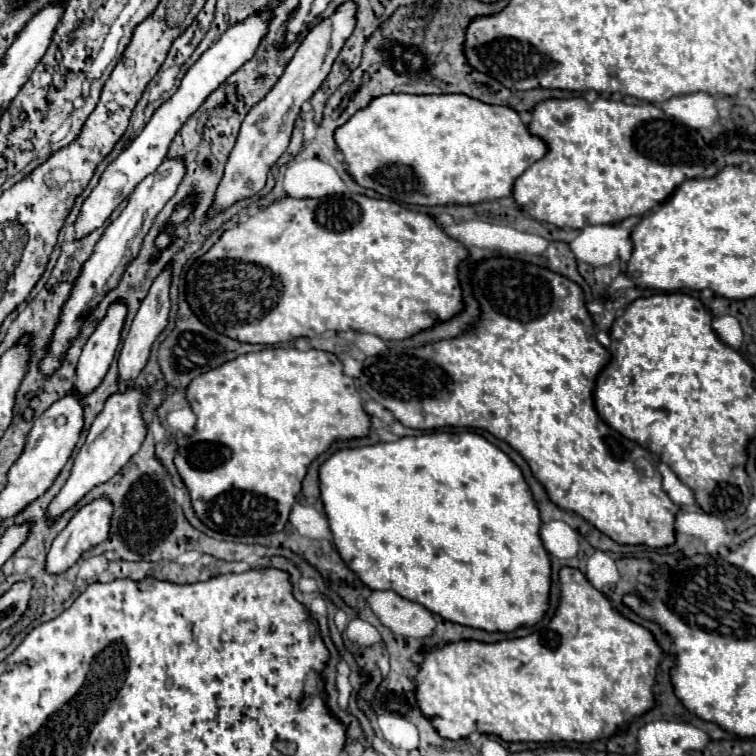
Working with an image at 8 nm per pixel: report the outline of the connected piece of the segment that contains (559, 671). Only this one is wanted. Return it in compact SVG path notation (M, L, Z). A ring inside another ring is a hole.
M560 568L558 572L560 578L560 602L558 608L554 612L554 616L550 618L548 626L540 632L540 634L528 634L522 638L512 638L512 640L500 640L500 642L476 642L476 640L458 640L458 642L448 642L442 648L430 648L424 650L422 656L422 664L418 668L416 674L416 704L420 706L420 712L432 722L432 726L436 728L436 732L442 738L448 740L460 740L470 736L472 732L480 732L480 734L494 734L500 736L506 742L594 742L606 736L612 736L614 732L620 730L622 724L634 720L636 716L644 714L646 710L650 710L654 706L654 676L656 676L656 666L662 660L662 650L656 644L654 636L642 628L640 624L634 624L632 620L620 616L612 604L608 602L608 598L596 590L578 568Z

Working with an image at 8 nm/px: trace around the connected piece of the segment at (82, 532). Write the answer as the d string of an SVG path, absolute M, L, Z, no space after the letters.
M102 498L86 504L84 508L80 508L76 512L76 516L68 522L68 526L52 542L52 548L46 556L44 570L48 574L62 574L70 566L74 566L84 552L88 552L88 550L96 548L100 542L104 542L108 538L108 532L110 532L110 516L112 516L112 504L108 500L102 500Z

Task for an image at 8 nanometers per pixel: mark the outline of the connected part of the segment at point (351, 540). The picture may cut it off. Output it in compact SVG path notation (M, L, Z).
M432 432L422 436L402 436L394 442L378 442L362 448L342 448L320 464L318 486L326 518L330 522L332 542L340 558L372 590L394 590L402 598L422 604L426 610L442 616L444 620L486 632L512 632L520 626L534 626L546 614L550 592L550 558L538 534L542 524L538 508L520 468L484 436L476 432Z

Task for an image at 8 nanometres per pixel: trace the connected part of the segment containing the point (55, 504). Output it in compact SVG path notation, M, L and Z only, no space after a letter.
M128 388L124 392L112 394L106 400L104 410L92 422L88 436L86 436L86 442L80 448L78 456L74 458L74 466L72 466L72 472L70 472L66 484L62 486L58 496L46 508L48 522L56 522L56 518L60 518L72 506L76 506L92 488L108 482L138 452L138 448L146 436L146 426L144 426L144 420L140 416L142 402L144 402L144 394L136 388Z

